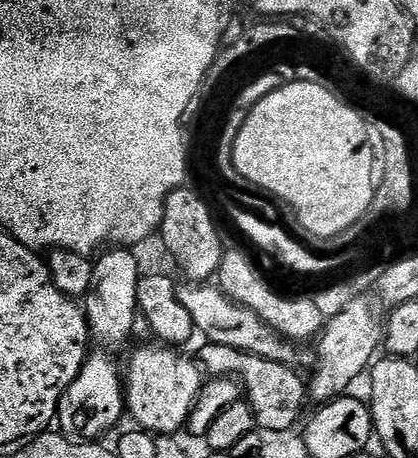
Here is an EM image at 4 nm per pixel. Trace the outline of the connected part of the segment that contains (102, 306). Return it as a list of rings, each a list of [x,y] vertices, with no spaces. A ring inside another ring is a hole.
[[[113,247],[93,261],[93,282],[83,299],[93,346],[85,358],[81,374],[61,396],[56,415],[60,432],[70,439],[96,442],[108,429],[115,428],[121,421],[121,413],[123,417],[126,412],[123,369],[117,366],[117,352],[128,343],[133,324],[139,321],[137,292],[143,268],[133,253],[136,252],[129,247]]]

